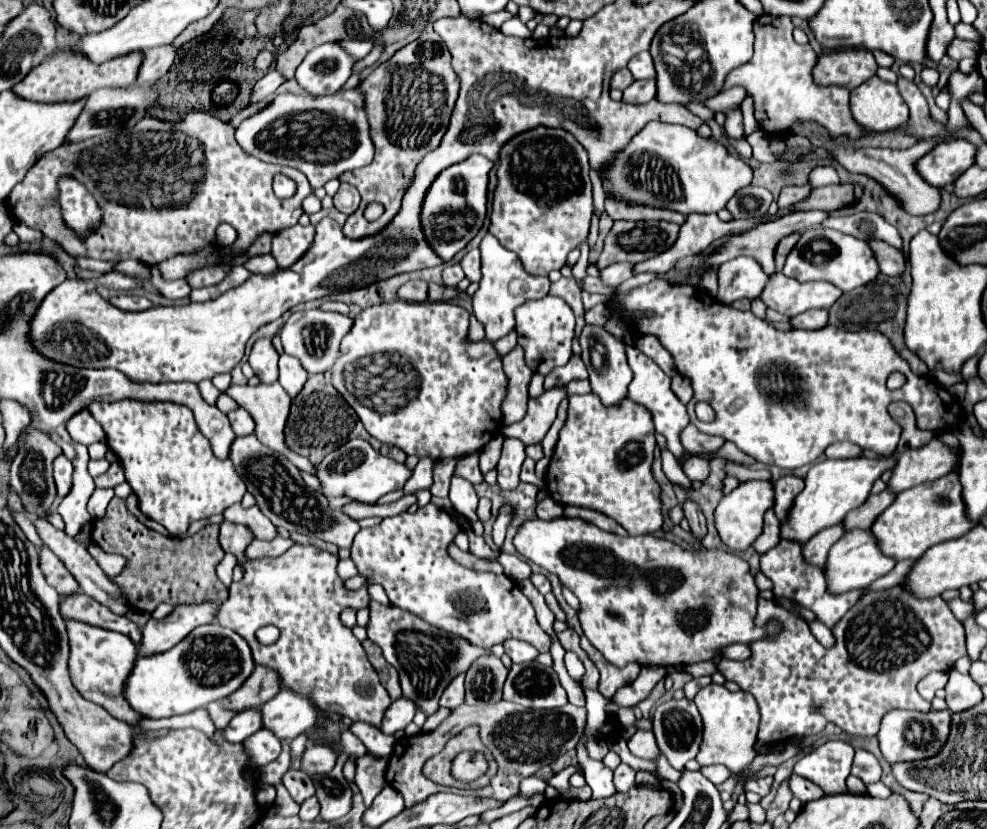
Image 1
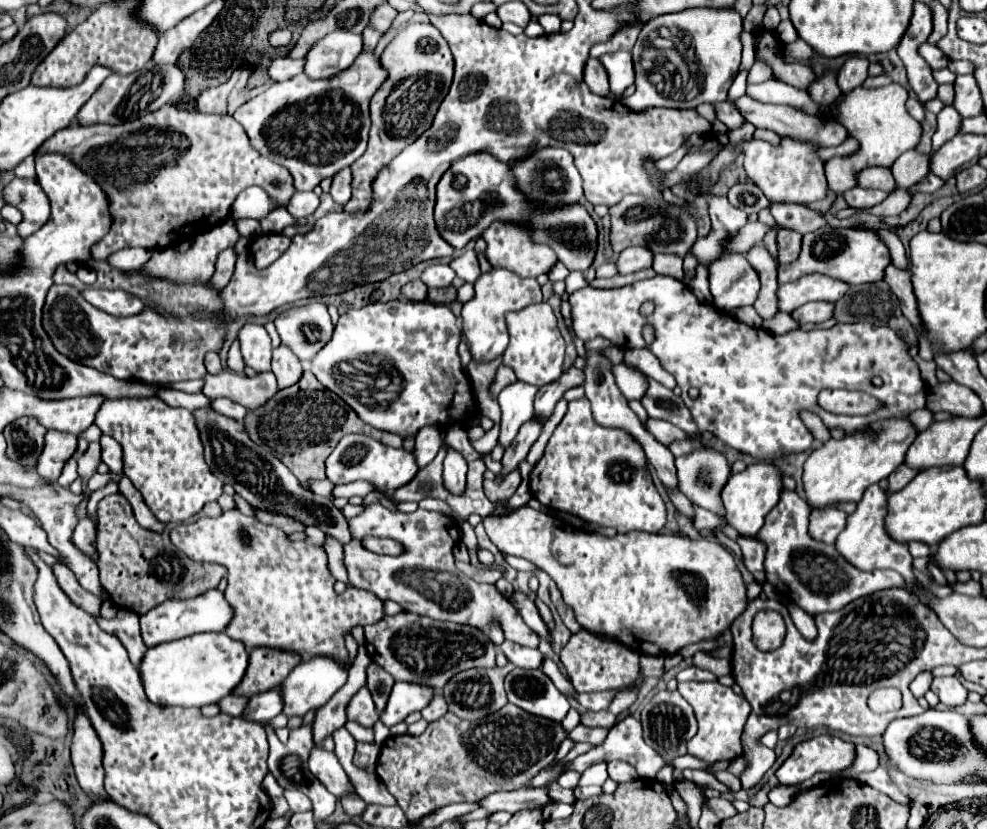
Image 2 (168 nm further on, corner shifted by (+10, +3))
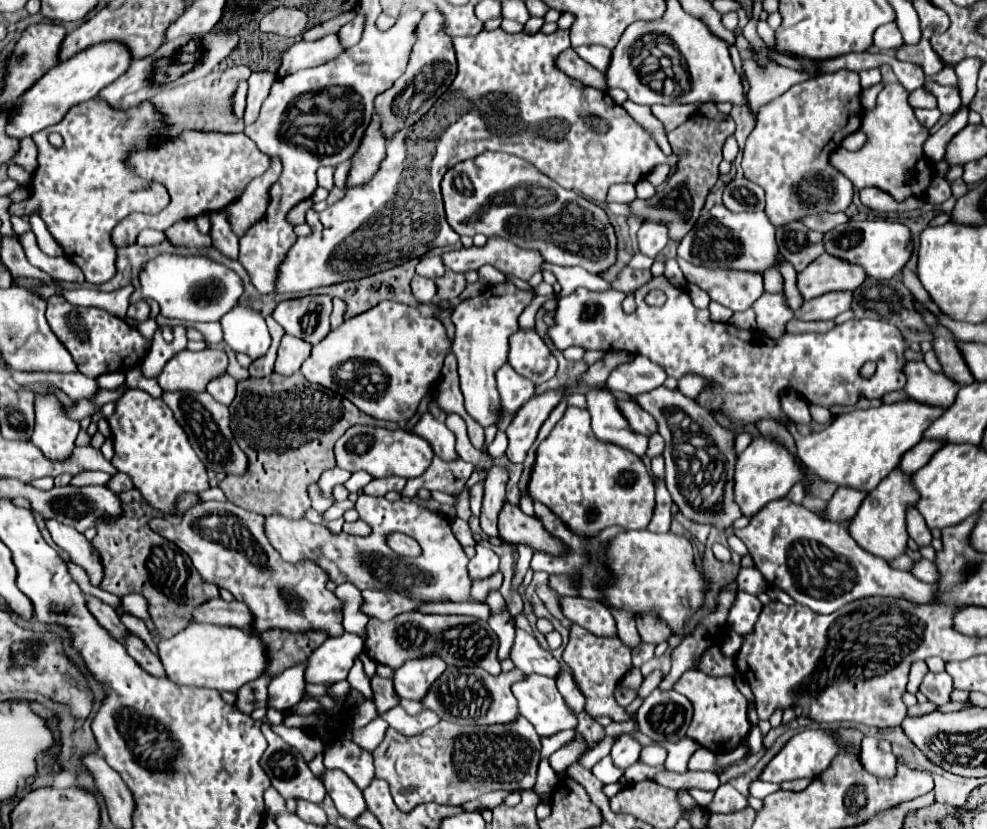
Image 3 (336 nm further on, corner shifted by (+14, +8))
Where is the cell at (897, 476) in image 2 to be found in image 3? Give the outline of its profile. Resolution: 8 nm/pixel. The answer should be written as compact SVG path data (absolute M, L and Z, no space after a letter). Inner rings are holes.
M919 441L917 447L909 449L903 457L901 457L901 463L899 463L899 469L907 475L913 475L917 469L921 469L923 465L927 465L927 461L931 459L931 455L941 447L939 441Z

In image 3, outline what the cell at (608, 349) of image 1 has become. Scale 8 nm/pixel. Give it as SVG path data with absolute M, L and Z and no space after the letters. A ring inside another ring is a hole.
M591 389L585 397L587 409L591 413L591 427L597 439L617 443L639 457L647 453L649 439L629 427L629 421L625 419L625 415L621 415L617 399L609 389Z

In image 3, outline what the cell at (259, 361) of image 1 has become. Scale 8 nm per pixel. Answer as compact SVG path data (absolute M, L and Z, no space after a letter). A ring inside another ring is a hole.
M235 307L227 315L221 317L225 343L235 353L245 353L251 359L259 359L271 345L271 337L265 325L265 319L249 309L249 307Z

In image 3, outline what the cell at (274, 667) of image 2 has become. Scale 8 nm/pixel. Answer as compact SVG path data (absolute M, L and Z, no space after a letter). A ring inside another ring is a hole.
M281 629L265 631L259 637L265 643L265 653L269 655L269 669L265 669L263 673L271 677L297 663L303 663L311 655L311 651L315 651L327 639L327 635L319 631L289 633Z

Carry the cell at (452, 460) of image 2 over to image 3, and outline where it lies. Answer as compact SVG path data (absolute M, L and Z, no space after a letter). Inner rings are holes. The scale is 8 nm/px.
M425 413L417 421L417 425L413 427L413 433L423 437L433 447L435 455L439 455L441 459L445 459L445 461L459 459L459 455L455 451L455 435L453 435L453 431L449 431L443 421L433 419L429 413Z

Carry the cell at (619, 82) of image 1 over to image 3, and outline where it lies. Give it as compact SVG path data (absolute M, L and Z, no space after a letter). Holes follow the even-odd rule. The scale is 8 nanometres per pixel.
M567 49L559 55L557 59L557 67L561 71L565 71L571 79L577 79L579 83L585 83L587 87L595 87L599 91L607 91L605 87L605 75L601 71L597 71L595 67L589 67L589 63L585 63L575 49Z

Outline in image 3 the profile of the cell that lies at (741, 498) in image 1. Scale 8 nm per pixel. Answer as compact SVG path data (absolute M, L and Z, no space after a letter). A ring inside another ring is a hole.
M759 437L751 441L751 445L739 455L735 465L735 503L741 507L741 513L745 517L753 517L759 509L763 509L769 501L781 499L789 493L789 489L801 481L801 471L797 459L789 455L789 451L771 441L769 437Z

